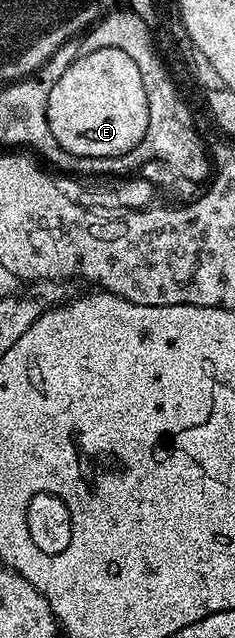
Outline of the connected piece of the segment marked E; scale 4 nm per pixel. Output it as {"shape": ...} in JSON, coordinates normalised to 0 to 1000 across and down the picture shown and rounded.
{"shape":[[[421,77],[396,83],[370,83],[362,89],[332,92],[298,105],[281,105],[281,113],[264,118],[264,124],[234,127],[204,141],[204,197],[213,205],[230,205],[230,218],[247,218],[247,224],[264,224],[264,230],[281,230],[281,237],[298,237],[315,243],[349,243],[353,246],[498,246],[557,237],[621,212],[621,199],[630,197],[621,136],[604,136],[604,118],[587,113],[570,92],[553,92],[553,86],[536,86],[536,80]]]}

